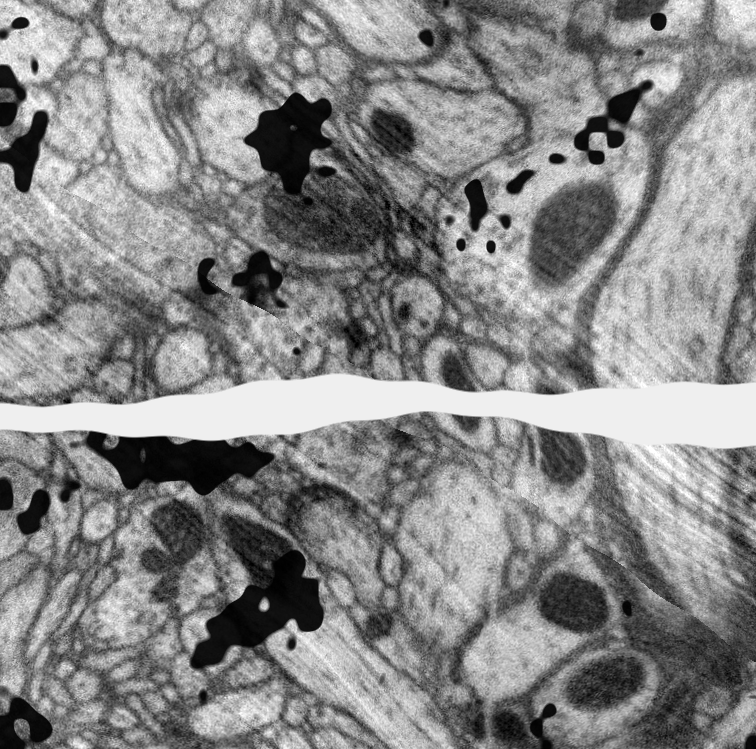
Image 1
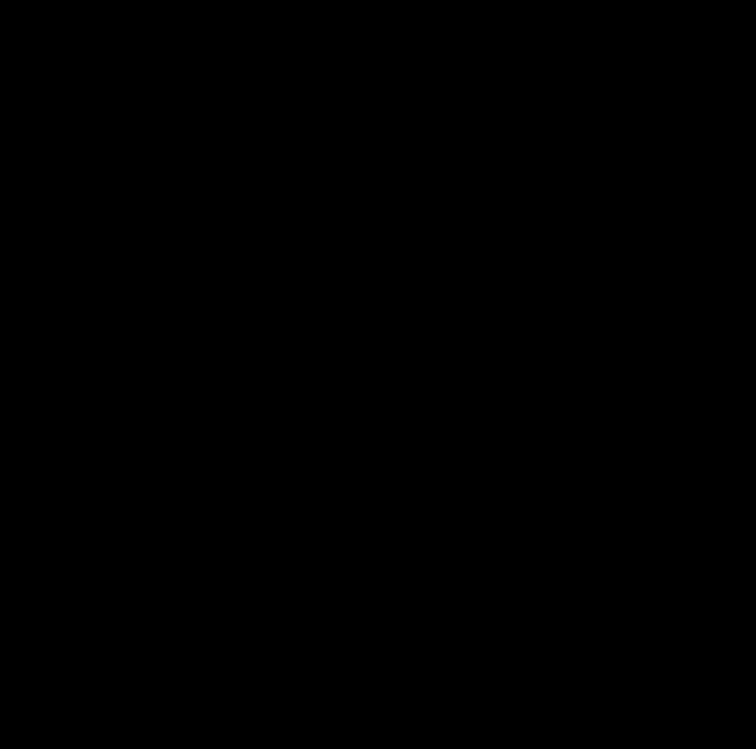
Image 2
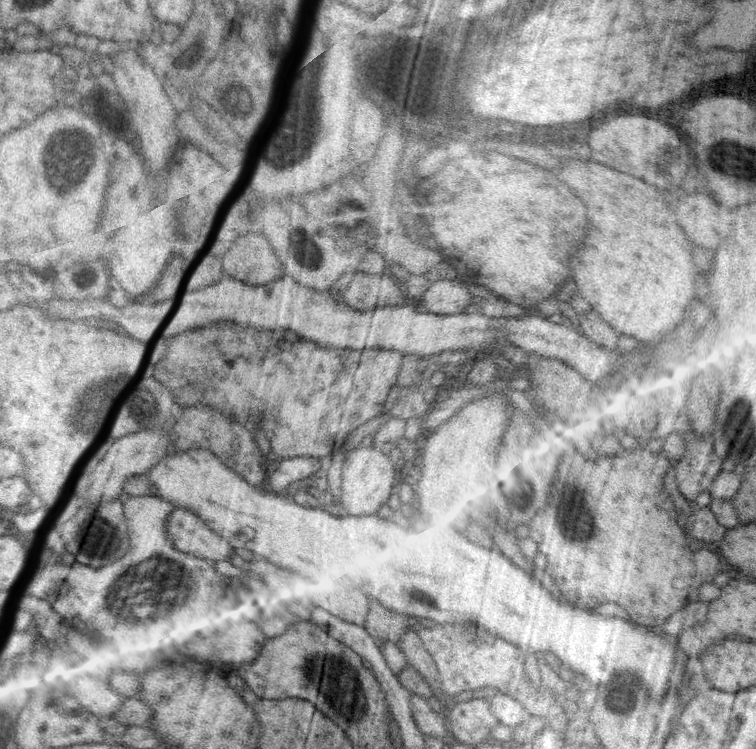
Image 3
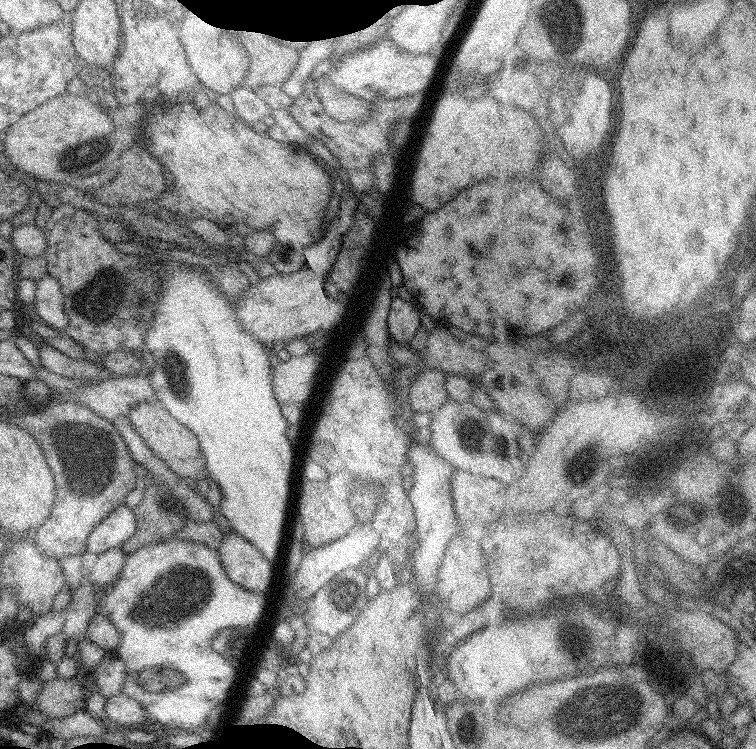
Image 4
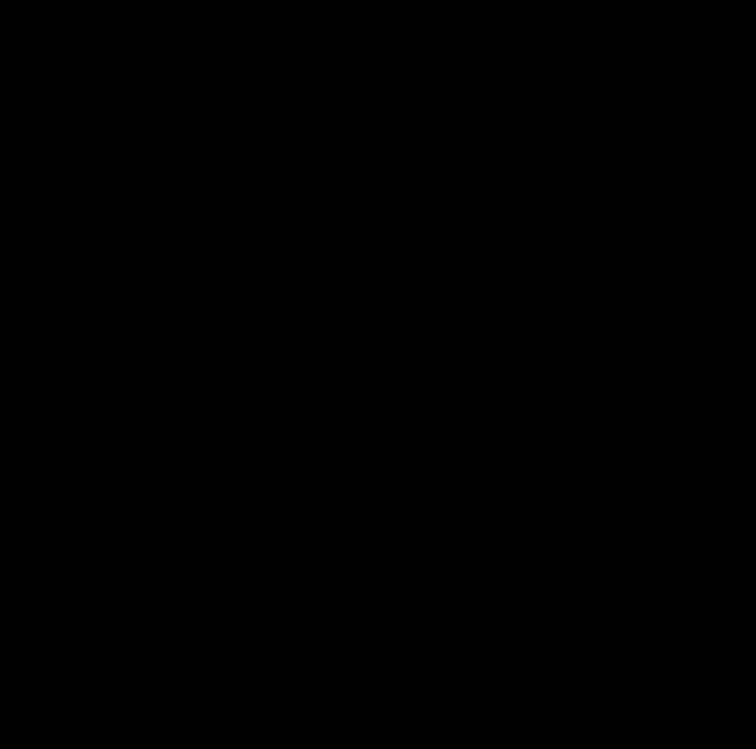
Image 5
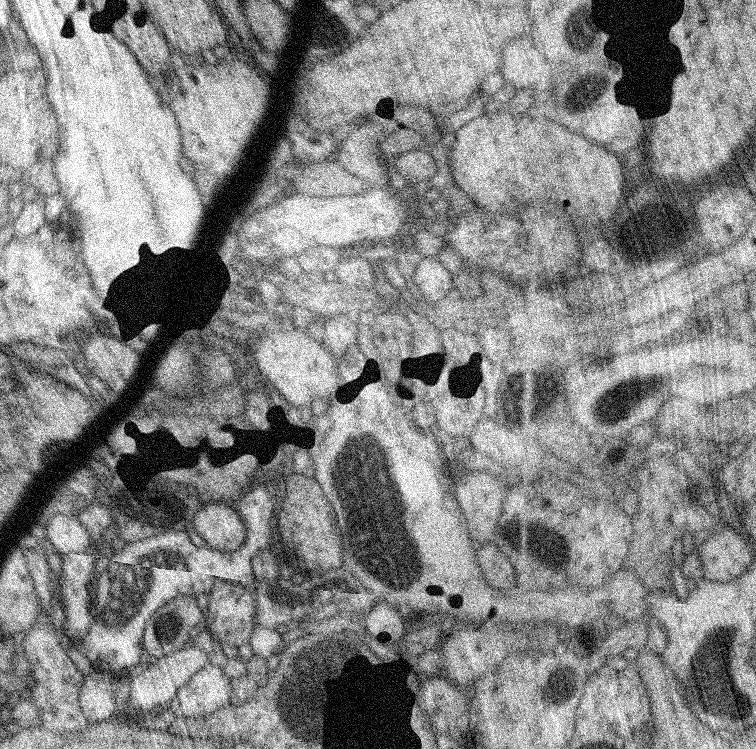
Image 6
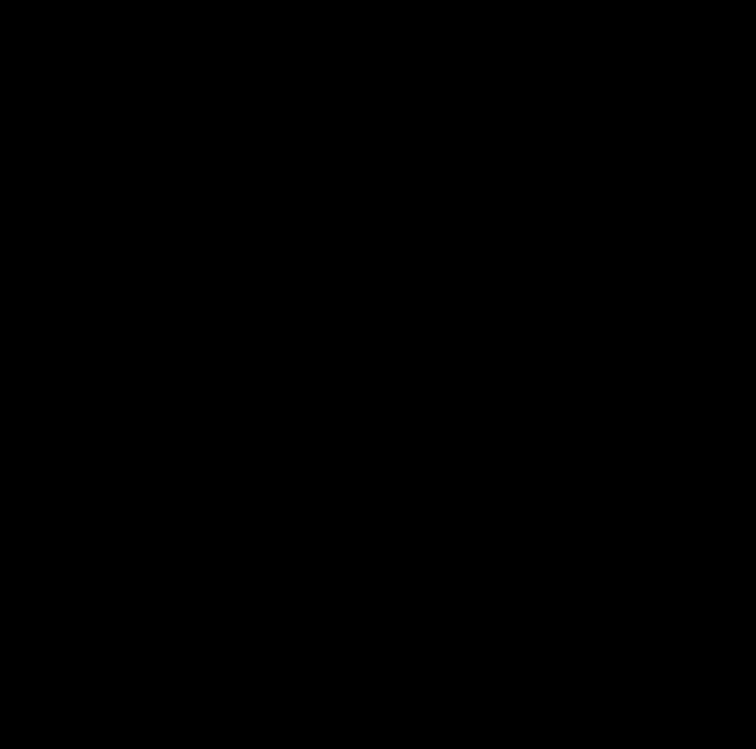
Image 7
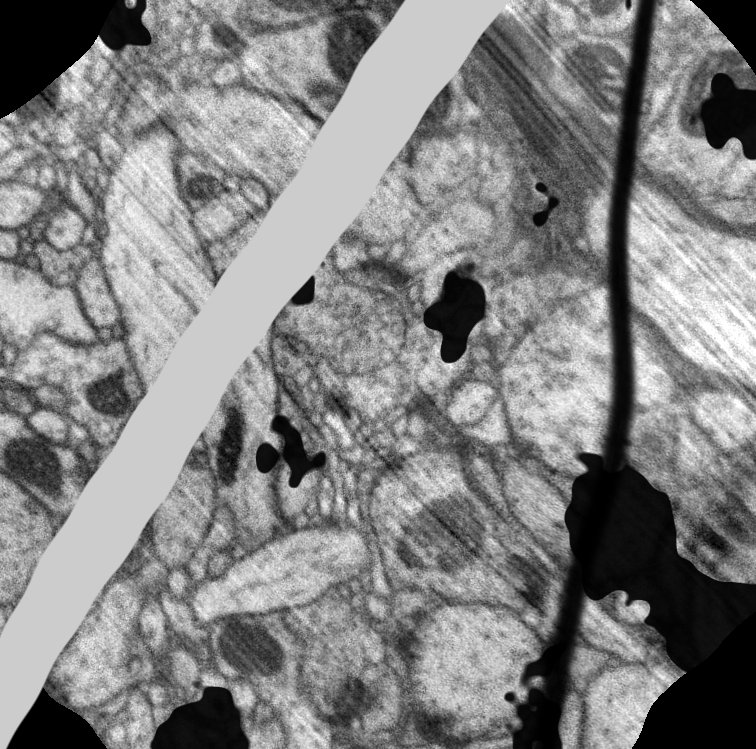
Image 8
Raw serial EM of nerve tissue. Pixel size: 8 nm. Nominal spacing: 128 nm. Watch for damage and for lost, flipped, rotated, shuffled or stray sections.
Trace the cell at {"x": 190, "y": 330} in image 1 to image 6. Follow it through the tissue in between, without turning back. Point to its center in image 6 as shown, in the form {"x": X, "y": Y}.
{"x": 297, "y": 366}

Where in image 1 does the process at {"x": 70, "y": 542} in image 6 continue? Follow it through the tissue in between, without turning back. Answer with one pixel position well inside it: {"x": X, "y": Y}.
{"x": 99, "y": 520}

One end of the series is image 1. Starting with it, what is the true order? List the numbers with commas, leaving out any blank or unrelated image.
1, 8, 4, 3, 6

